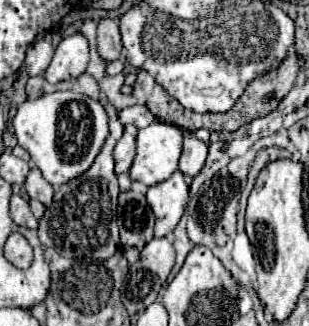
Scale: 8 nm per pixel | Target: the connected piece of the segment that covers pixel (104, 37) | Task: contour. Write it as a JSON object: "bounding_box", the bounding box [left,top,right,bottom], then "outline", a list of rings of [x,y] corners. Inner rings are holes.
{"bounding_box":[97,19,123,63],"outline":[[[101,19],[97,25],[97,51],[105,63],[111,63],[119,59],[123,45],[121,45],[121,33],[119,23],[115,19]]]}

